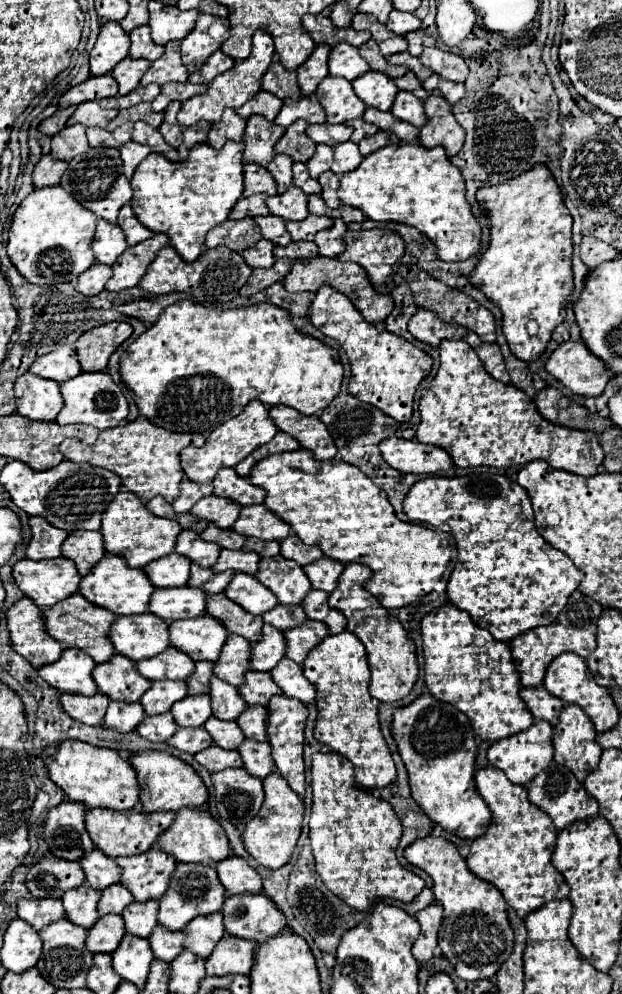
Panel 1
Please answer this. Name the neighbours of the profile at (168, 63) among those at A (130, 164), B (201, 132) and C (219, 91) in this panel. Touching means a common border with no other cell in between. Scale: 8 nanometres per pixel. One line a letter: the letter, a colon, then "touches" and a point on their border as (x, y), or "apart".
A: apart
B: apart
C: apart

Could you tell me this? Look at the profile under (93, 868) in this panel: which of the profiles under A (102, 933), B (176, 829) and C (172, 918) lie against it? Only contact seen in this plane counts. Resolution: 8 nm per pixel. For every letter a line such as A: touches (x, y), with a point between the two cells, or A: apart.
A: apart
B: apart
C: apart

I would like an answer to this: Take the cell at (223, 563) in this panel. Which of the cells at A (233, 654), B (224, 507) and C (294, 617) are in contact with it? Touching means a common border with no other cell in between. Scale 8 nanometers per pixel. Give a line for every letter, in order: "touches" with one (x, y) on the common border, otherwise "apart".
A: apart
B: apart
C: apart

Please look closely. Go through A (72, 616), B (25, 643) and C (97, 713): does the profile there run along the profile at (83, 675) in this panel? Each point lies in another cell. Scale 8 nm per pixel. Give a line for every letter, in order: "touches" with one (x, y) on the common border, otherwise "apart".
A: touches (83, 652)
B: touches (52, 662)
C: touches (79, 694)

